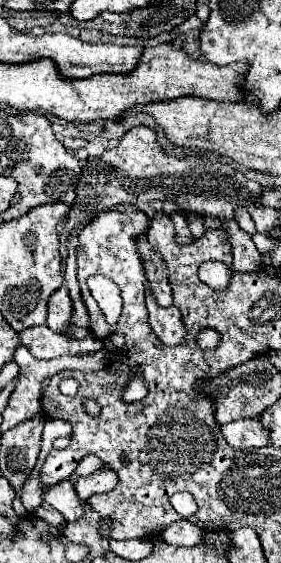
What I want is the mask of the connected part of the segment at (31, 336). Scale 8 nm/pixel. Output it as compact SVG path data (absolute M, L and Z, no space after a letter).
M38 325L22 331L20 339L24 341L24 345L28 345L30 353L36 355L36 359L54 359L60 355L94 355L104 347L102 341L68 339L64 335L50 331L46 325Z

